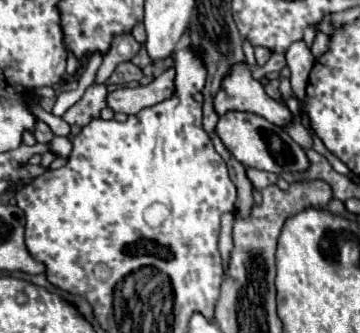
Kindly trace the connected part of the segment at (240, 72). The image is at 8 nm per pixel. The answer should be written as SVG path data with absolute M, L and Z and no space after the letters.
M235 63L223 77L221 89L215 97L215 111L219 115L227 111L251 111L281 127L293 119L287 105L271 99L263 85L253 79L247 63Z

